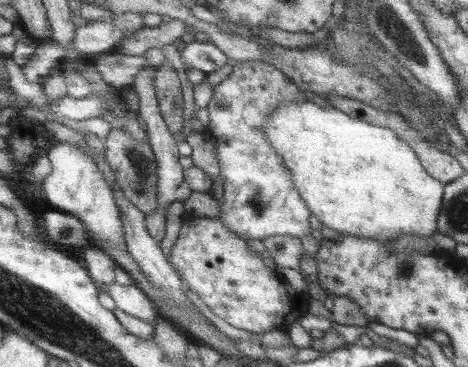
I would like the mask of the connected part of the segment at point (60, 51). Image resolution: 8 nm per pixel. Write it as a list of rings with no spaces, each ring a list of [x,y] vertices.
[[[57,40],[43,41],[37,44],[37,51],[24,66],[25,76],[36,87],[43,85],[52,69],[61,67],[60,61],[67,56],[67,49]]]

